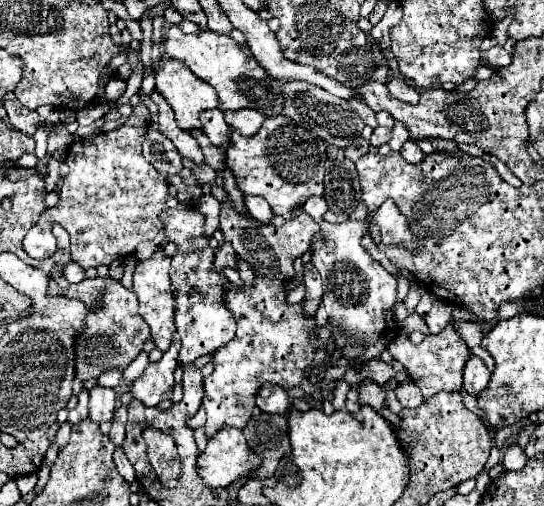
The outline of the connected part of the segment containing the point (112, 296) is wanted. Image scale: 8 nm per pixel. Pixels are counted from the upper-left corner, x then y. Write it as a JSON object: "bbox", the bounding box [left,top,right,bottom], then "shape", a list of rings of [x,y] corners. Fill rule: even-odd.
{"bbox":[66,277,150,381],"shape":[[[94,277],[94,279],[84,279],[78,285],[70,285],[70,289],[66,289],[66,297],[80,299],[86,305],[92,305],[92,313],[86,321],[86,329],[78,337],[76,377],[86,381],[86,379],[100,377],[108,369],[128,367],[142,351],[144,341],[150,337],[146,321],[138,315],[138,299],[134,297],[134,293],[124,289],[116,279]],[[100,293],[104,293],[102,301],[98,301]],[[98,305],[104,305],[104,307],[98,307]]]}

